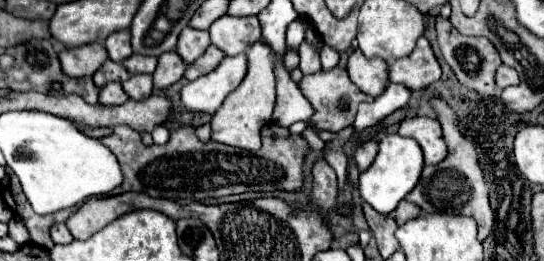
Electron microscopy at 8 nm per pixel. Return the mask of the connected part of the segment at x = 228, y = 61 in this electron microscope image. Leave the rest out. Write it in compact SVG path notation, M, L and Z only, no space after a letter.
M245 52L231 58L229 56L223 58L223 62L213 72L183 86L181 90L183 108L189 112L213 114L223 104L225 96L243 82L245 74L247 74Z

